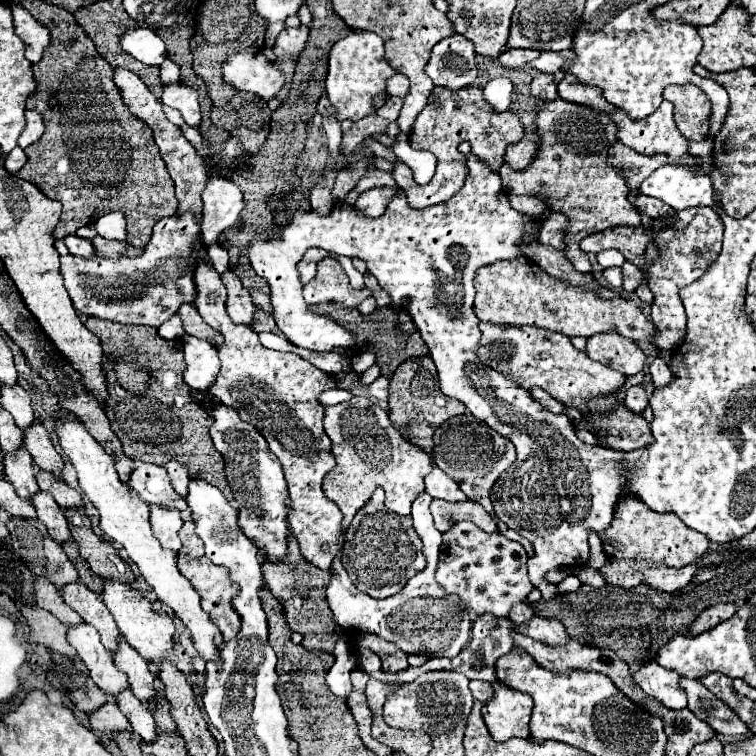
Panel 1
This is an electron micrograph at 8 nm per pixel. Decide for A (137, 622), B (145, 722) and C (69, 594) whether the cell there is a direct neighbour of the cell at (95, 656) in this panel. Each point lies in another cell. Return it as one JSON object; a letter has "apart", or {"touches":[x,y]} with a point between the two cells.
{"A":"apart","B":{"touches":[119,691]},"C":{"touches":[99,636]}}

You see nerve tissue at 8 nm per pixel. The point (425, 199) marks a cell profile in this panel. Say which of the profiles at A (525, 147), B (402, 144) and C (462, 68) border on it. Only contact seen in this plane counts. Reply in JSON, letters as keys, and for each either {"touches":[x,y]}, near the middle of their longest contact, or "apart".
{"A":{"touches":[509,144]},"B":{"touches":[410,167]},"C":{"touches":[450,89]}}

